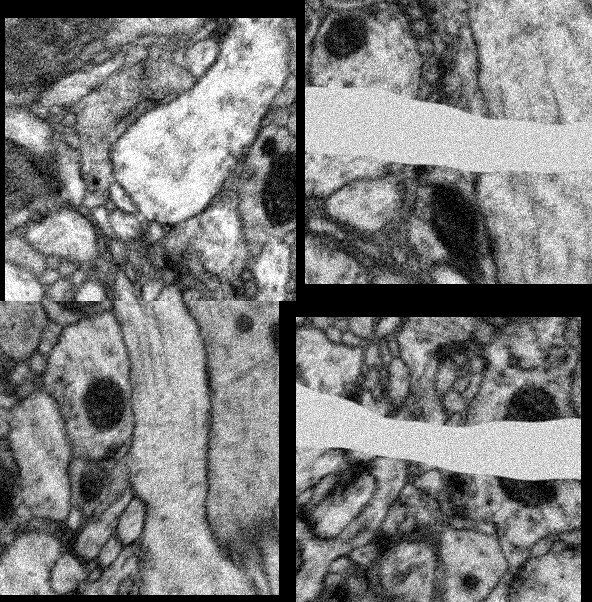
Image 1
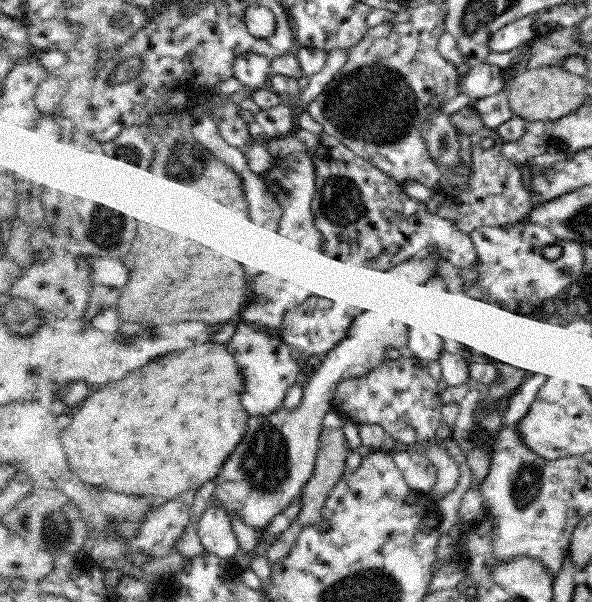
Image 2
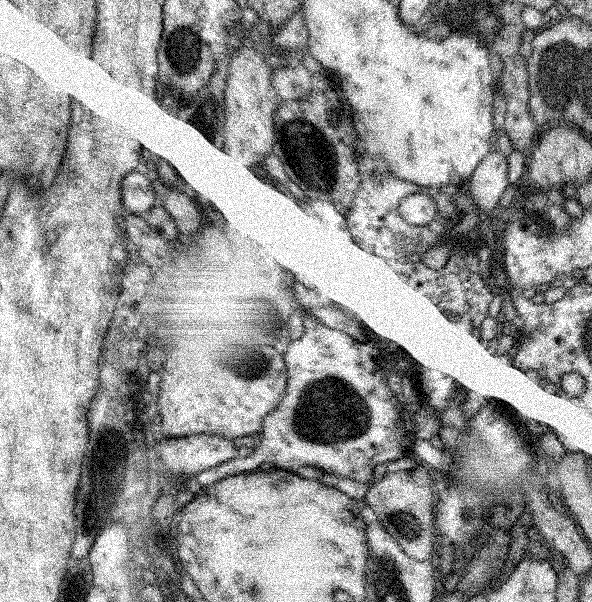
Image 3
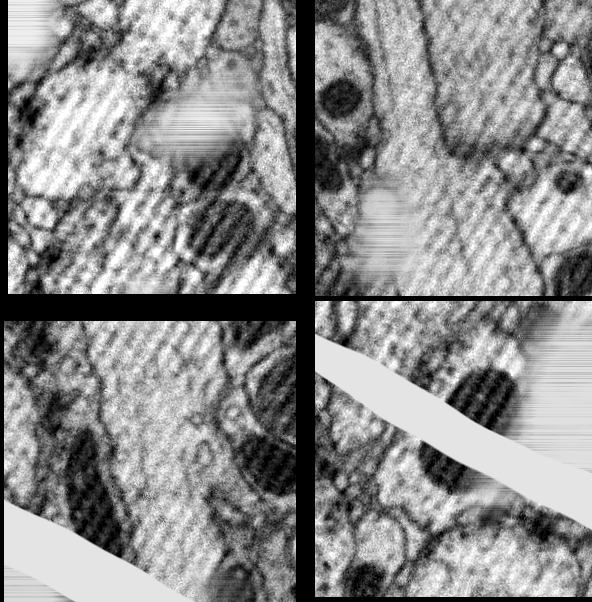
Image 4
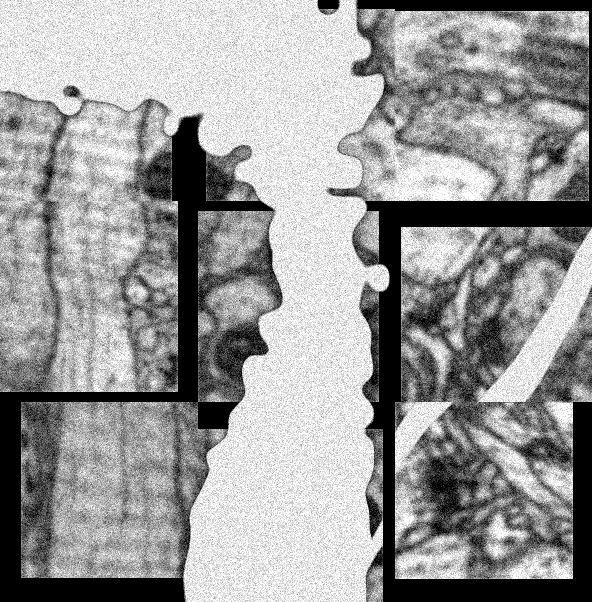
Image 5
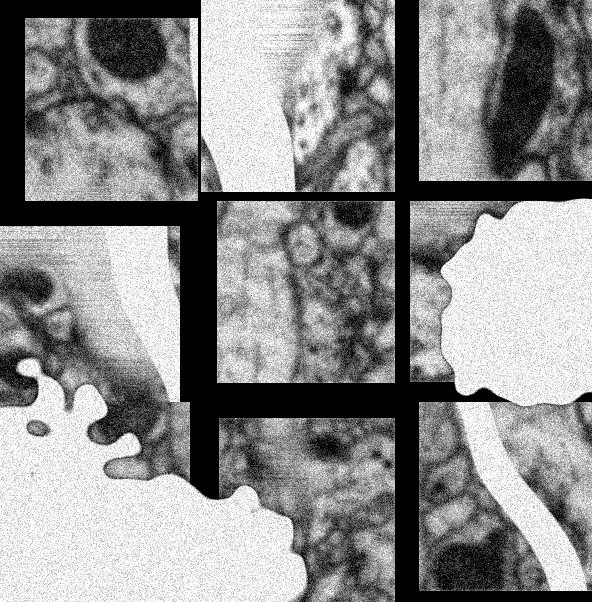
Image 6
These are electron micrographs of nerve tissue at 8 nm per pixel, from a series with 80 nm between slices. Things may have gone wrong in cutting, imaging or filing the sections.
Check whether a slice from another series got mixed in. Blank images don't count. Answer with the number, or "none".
2

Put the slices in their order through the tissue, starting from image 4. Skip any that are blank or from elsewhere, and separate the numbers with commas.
4, 6, 3, 1, 5

